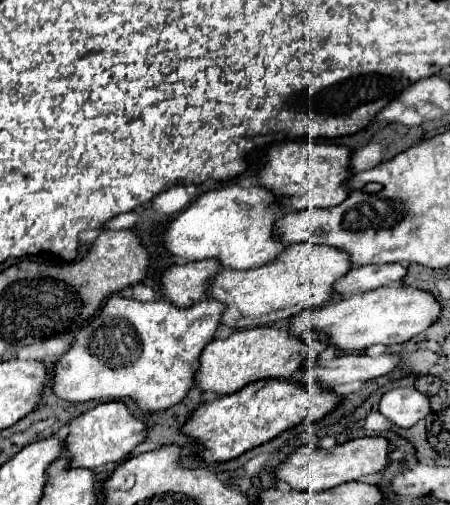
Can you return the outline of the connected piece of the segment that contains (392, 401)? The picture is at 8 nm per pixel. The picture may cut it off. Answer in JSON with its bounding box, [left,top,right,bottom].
[380,388,430,428]

